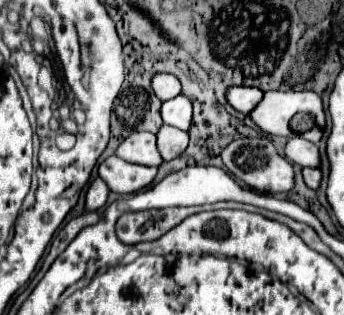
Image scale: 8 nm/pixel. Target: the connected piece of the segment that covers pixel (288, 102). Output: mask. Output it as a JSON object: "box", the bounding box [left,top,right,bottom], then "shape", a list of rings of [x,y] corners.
{"box":[249,90,325,142],"shape":[[[313,90],[307,92],[265,92],[261,104],[249,114],[253,122],[271,136],[293,136],[295,132],[289,128],[289,120],[297,112],[309,112],[315,116],[317,126],[313,126],[309,132],[301,134],[305,140],[319,142],[323,136],[325,126],[325,110],[323,100]]]}

